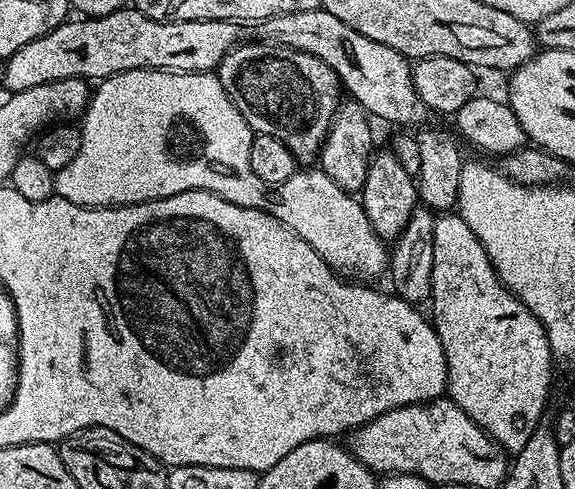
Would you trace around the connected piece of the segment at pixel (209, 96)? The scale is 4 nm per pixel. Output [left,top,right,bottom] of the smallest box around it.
[54,70,388,280]

